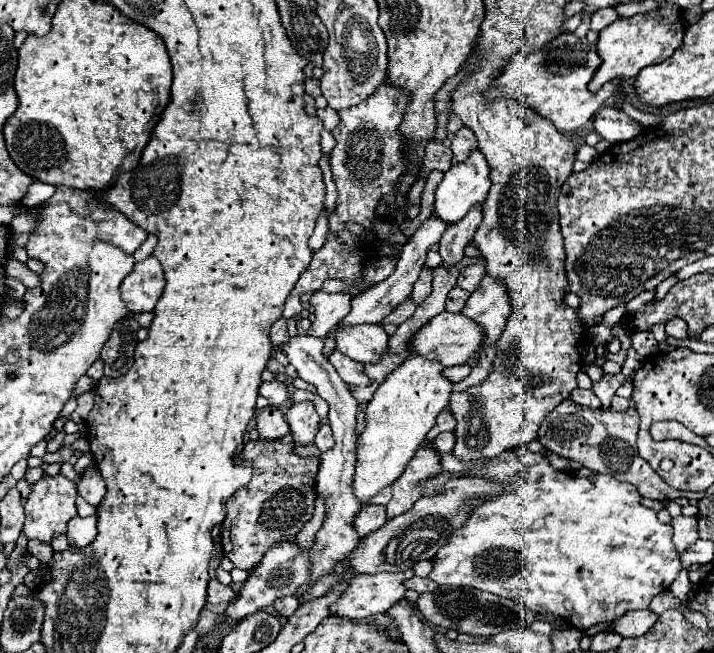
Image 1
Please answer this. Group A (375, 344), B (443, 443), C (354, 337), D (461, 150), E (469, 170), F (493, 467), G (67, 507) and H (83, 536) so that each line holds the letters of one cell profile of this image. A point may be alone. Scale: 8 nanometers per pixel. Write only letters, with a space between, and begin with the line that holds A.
A C
B
D
E
F
G
H

